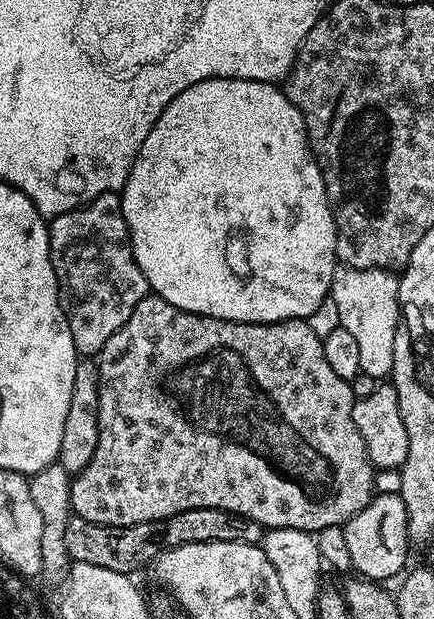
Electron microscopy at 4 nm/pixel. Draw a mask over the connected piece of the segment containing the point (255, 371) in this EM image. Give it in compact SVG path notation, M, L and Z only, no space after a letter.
M147 295L131 311L131 319L107 339L101 349L97 370L99 371L99 443L95 443L95 455L81 473L72 478L70 484L70 507L78 517L91 523L103 523L111 527L131 527L131 523L151 523L151 519L167 519L179 511L191 511L195 507L219 507L255 519L266 530L298 529L318 534L321 529L344 526L375 496L373 476L375 470L369 462L367 447L359 427L353 422L353 402L355 400L350 382L339 379L323 355L323 337L309 326L308 320L280 321L256 325L224 321L214 317L204 317L191 311L183 311L167 299Z

